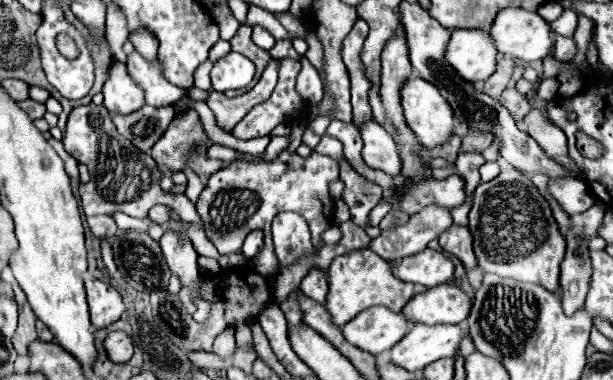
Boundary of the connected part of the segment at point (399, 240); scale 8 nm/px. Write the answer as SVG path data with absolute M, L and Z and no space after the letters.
M428 205L424 207L422 211L418 211L416 215L412 215L408 219L408 223L404 225L398 225L398 227L392 227L392 229L386 229L382 231L380 237L372 239L370 247L374 253L378 253L380 257L384 257L386 261L398 261L398 259L404 259L408 255L414 255L414 253L420 253L432 239L436 239L444 229L448 229L452 225L452 215L446 207L440 207L440 205Z

